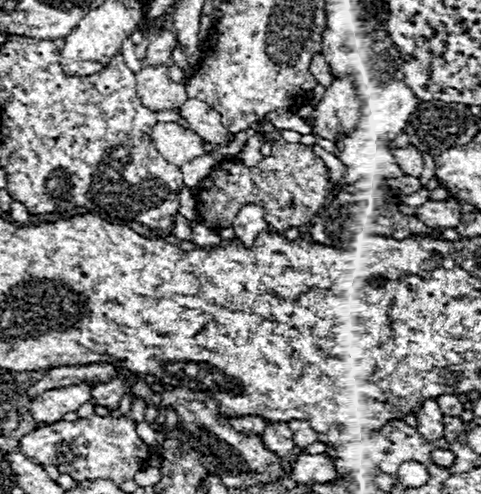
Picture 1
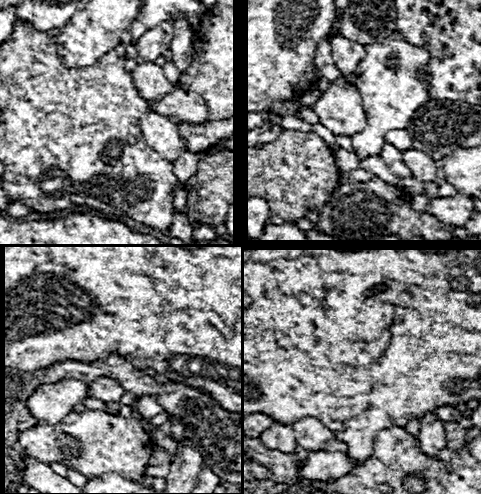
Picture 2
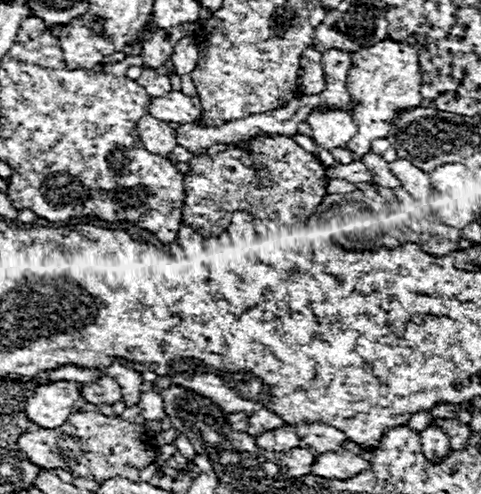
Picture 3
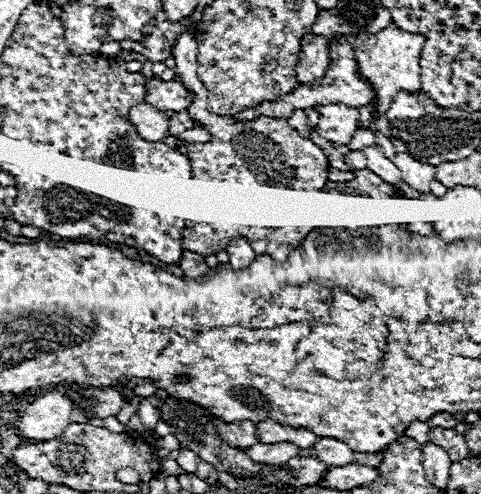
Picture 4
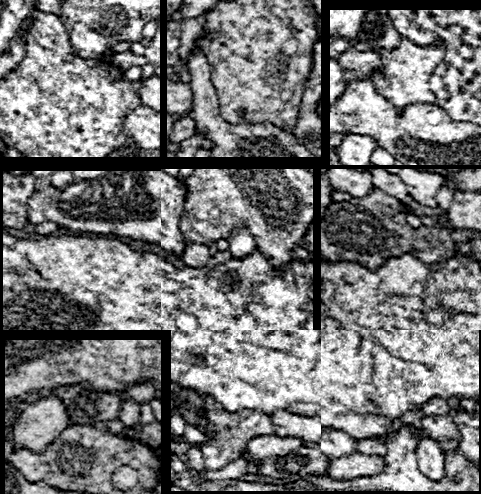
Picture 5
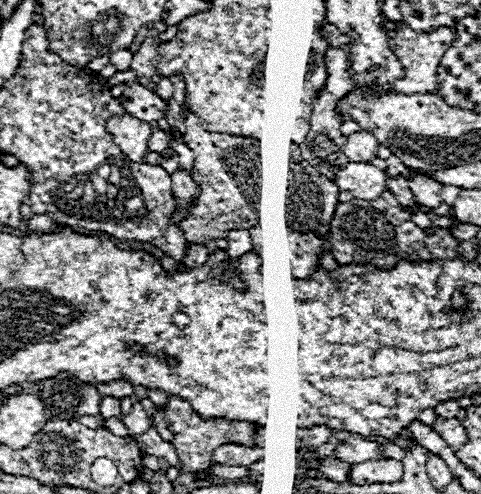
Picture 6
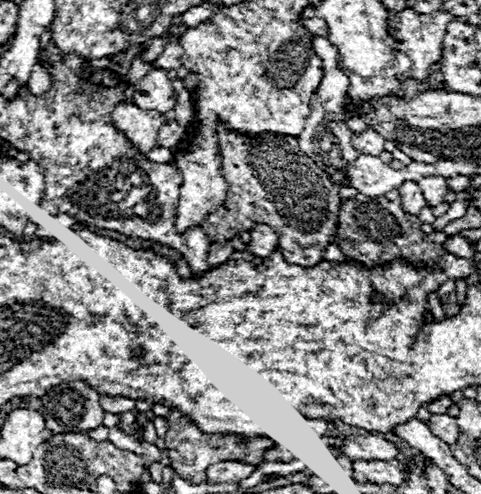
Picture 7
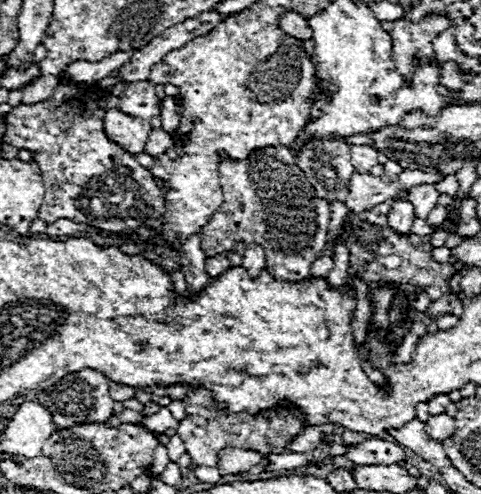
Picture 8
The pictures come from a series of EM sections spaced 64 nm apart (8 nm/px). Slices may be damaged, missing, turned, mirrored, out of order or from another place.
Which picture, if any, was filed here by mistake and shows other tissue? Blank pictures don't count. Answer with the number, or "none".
none

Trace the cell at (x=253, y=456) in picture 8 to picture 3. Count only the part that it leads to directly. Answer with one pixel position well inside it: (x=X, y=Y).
(x=285, y=440)

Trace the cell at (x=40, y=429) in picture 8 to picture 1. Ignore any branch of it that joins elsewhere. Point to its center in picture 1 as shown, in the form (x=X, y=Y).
(x=48, y=410)

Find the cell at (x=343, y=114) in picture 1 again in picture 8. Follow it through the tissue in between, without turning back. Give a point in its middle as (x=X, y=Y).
(x=363, y=158)

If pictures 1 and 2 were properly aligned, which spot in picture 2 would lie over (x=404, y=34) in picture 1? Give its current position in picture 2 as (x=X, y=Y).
(x=411, y=31)

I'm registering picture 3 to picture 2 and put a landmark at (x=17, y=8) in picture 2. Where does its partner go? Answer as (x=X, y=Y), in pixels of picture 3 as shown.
(x=20, y=11)

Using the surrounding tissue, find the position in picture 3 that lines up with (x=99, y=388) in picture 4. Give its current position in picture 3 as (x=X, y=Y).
(x=100, y=377)

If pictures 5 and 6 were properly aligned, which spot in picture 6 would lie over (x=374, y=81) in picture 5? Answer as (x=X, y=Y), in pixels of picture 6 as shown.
(x=380, y=72)

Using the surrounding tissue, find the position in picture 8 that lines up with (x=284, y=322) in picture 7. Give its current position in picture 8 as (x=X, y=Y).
(x=269, y=337)

